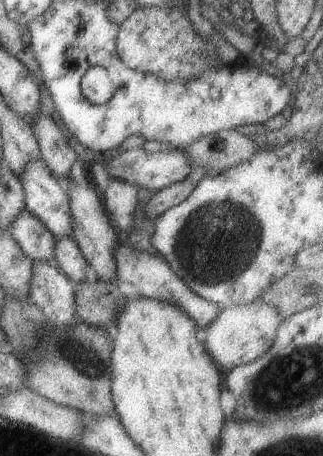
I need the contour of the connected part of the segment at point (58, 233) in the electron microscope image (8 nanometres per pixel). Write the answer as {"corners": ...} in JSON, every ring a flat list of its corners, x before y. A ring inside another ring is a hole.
{"corners":[[42,158,29,161,20,176,25,203,56,239,73,236,73,218,67,189,51,173]]}

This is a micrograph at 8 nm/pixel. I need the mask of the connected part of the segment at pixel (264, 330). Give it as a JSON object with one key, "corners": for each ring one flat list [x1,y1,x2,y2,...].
{"corners":[[260,300,245,305,223,307,221,313,202,329,201,339,207,351,220,368,232,370,266,354,275,342,278,327,284,320,272,303]]}

